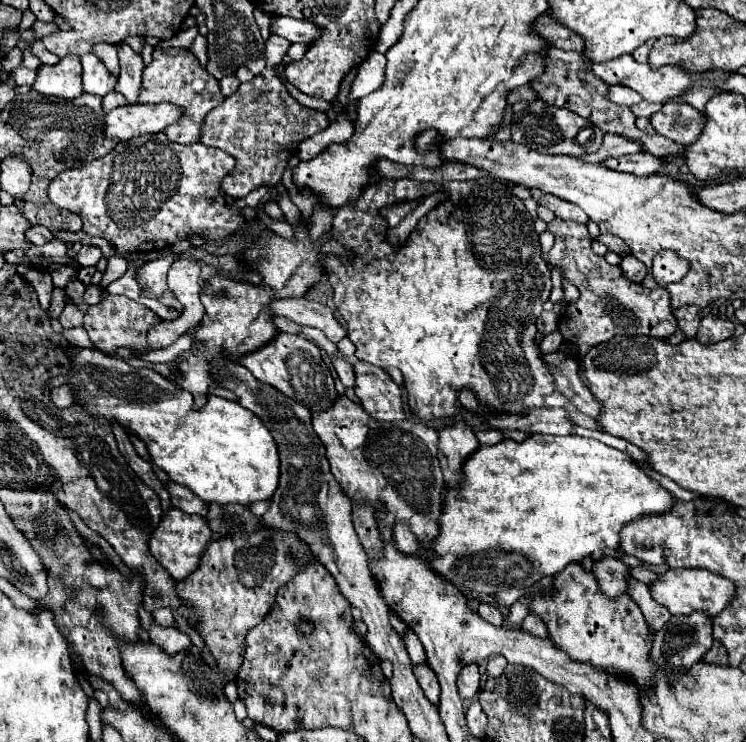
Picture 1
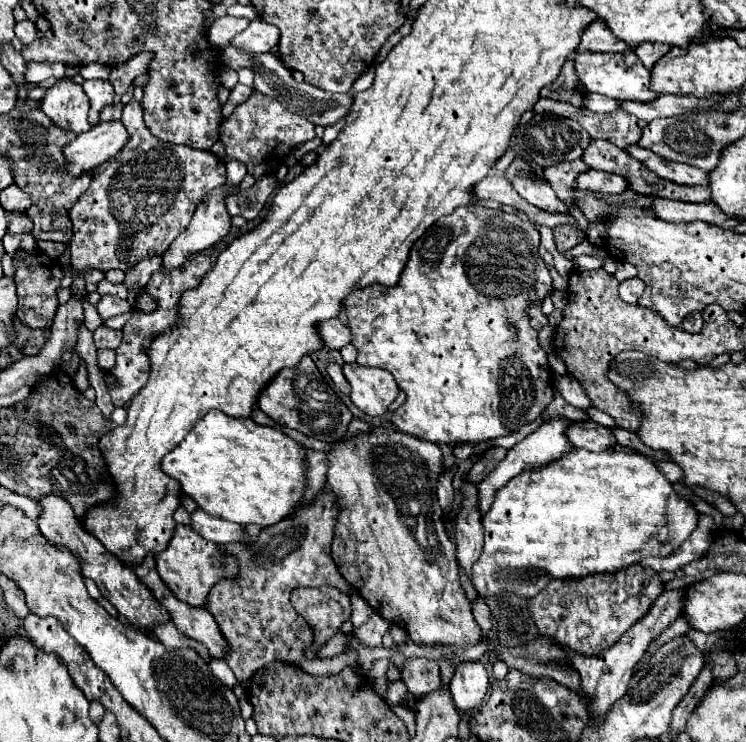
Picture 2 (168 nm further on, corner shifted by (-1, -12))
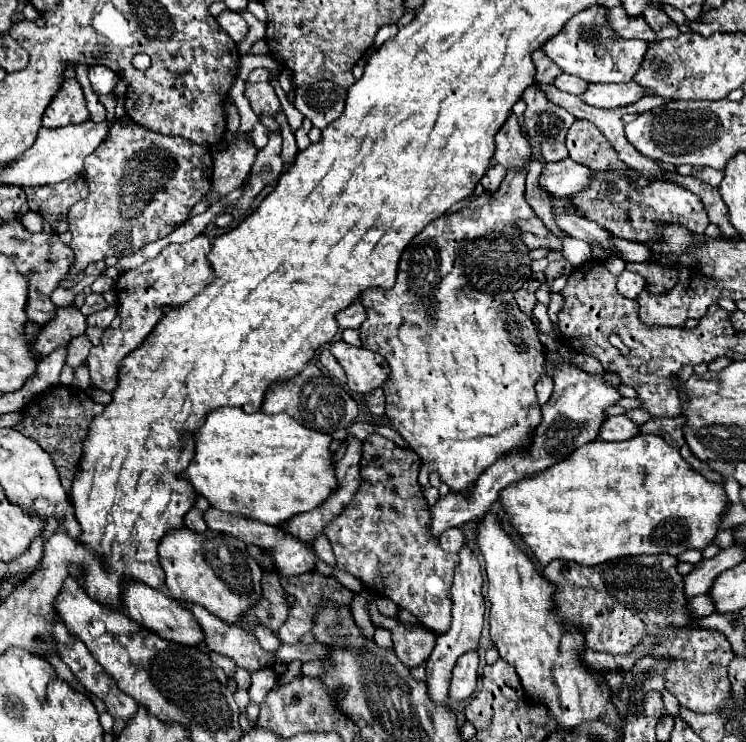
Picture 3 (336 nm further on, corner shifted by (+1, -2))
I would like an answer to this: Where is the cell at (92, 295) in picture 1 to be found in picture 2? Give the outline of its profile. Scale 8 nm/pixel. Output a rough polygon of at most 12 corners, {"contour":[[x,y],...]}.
{"contour":[[103,296],[97,312],[103,320],[131,312],[127,300]]}

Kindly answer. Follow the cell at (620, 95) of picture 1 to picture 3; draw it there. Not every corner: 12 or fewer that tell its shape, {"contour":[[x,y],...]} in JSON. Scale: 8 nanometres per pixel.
{"contour":[[559,74],[553,80],[553,86],[569,92],[583,94],[587,82]]}

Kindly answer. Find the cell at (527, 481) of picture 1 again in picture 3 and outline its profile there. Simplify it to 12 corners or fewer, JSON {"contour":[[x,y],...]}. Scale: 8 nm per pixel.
{"contour":[[661,436],[501,490],[541,566],[713,544],[721,484]]}

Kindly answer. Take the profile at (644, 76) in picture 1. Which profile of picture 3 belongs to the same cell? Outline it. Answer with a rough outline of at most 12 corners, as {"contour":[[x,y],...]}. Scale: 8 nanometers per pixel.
{"contour":[[589,6],[541,46],[587,82],[631,82],[643,40],[617,38]]}

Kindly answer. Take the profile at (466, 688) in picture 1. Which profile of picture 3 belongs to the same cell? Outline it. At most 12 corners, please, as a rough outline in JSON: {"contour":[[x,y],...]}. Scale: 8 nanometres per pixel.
{"contour":[[477,652],[455,662],[451,700],[463,702],[477,690]]}

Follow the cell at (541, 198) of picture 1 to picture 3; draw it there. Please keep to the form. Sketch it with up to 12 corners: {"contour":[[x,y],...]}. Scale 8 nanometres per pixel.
{"contour":[[511,112],[495,134],[493,158],[505,168],[531,162],[531,146]]}

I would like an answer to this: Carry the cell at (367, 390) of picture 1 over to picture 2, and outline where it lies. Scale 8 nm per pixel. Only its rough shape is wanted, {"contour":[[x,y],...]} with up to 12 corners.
{"contour":[[357,362],[343,364],[351,402],[383,416],[397,398],[395,378]]}

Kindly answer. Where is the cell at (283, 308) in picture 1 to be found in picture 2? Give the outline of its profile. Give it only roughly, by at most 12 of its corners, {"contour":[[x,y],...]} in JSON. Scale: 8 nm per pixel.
{"contour":[[339,318],[319,322],[325,348],[351,342],[349,326]]}

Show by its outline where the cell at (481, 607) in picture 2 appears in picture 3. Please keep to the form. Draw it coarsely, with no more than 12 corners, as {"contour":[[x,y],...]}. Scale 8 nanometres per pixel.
{"contour":[[463,546],[447,634],[427,660],[431,700],[449,702],[455,660],[479,648],[483,576]]}

